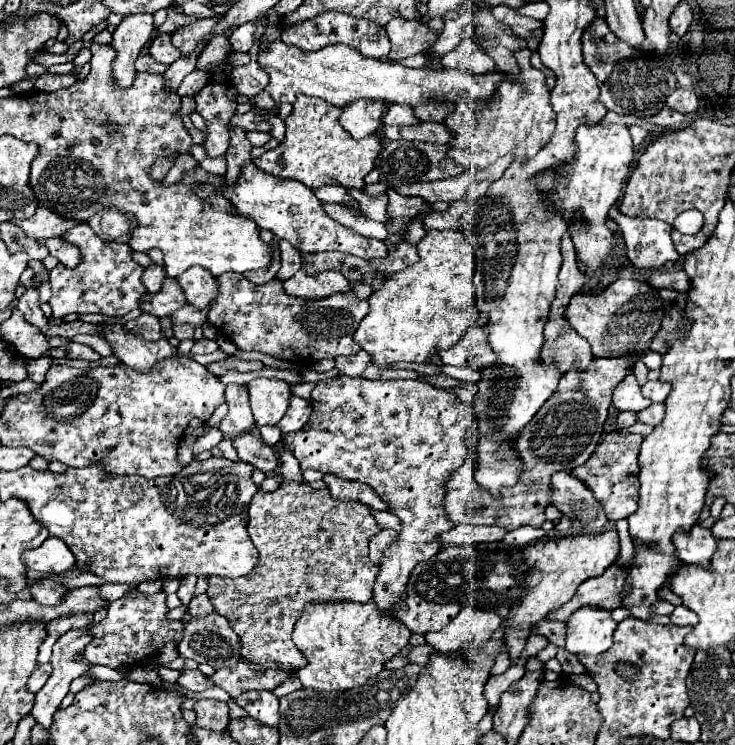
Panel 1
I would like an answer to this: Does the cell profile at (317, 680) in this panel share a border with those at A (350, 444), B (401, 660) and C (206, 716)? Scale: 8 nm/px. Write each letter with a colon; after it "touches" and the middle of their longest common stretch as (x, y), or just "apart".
A: touches (383, 612)
B: touches (396, 653)
C: apart

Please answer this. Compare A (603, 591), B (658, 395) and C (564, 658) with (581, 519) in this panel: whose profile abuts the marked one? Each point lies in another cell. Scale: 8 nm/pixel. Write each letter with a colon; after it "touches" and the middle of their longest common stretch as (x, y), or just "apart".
A: apart
B: apart
C: apart

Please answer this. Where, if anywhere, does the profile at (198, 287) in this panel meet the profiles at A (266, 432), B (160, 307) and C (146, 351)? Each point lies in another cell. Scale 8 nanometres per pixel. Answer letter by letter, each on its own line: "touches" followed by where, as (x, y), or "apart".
A: apart
B: touches (182, 289)
C: apart

